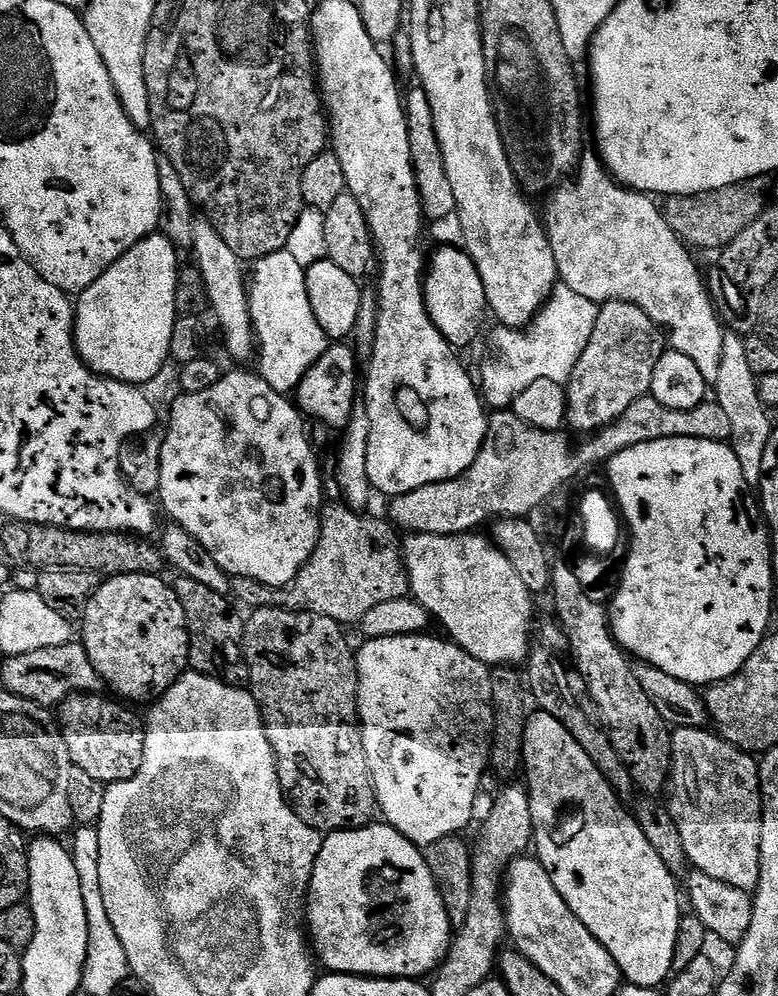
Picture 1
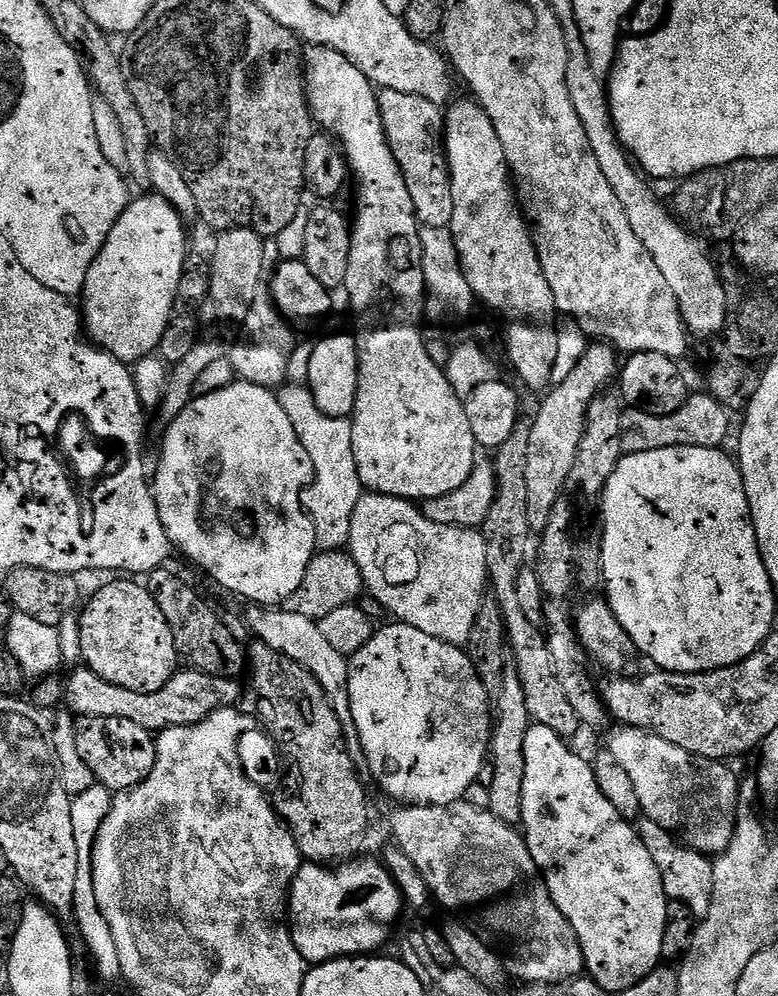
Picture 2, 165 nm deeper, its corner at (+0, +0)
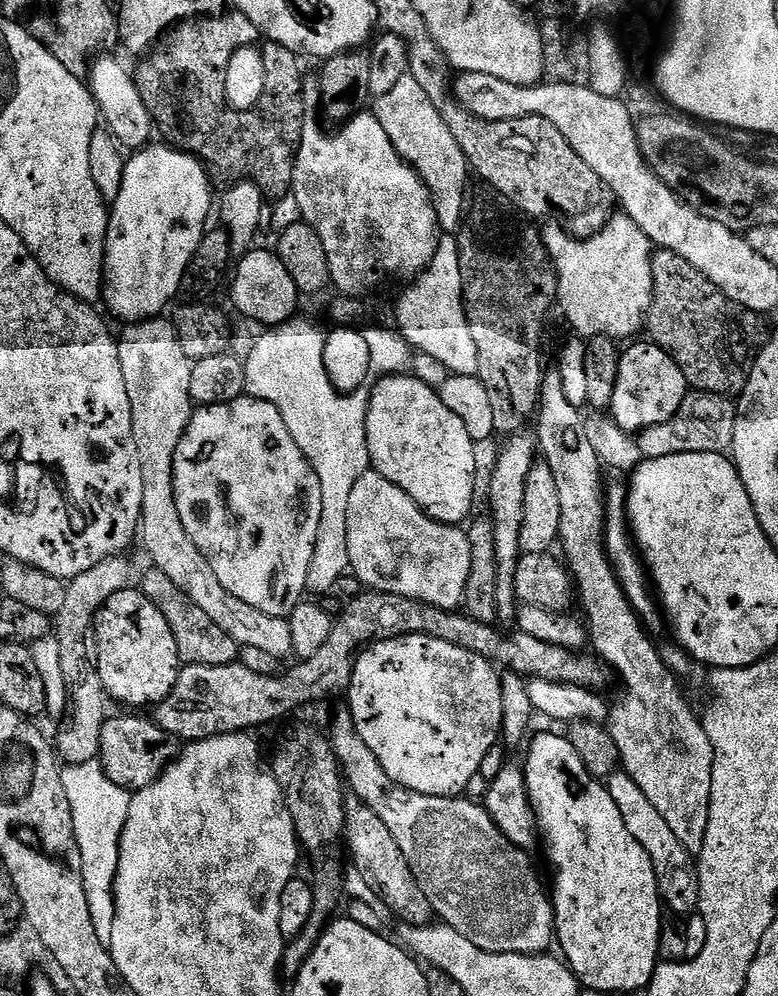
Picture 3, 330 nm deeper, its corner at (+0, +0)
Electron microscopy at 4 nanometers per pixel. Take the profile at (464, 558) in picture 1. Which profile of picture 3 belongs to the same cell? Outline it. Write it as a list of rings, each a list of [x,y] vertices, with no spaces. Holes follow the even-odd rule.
[[[375,470],[364,472],[362,478],[358,478],[358,483],[354,485],[354,494],[350,494],[350,507],[346,509],[346,550],[350,550],[348,566],[351,575],[356,575],[364,583],[363,587],[365,589],[373,592],[398,594],[402,598],[414,598],[415,600],[421,600],[423,604],[438,606],[442,610],[456,610],[464,603],[466,578],[470,578],[470,566],[472,565],[467,531],[463,527],[454,524],[439,524],[437,520],[431,520],[424,510],[416,505],[414,498],[410,498],[410,494],[406,494],[406,490],[394,486],[394,482],[382,478]]]

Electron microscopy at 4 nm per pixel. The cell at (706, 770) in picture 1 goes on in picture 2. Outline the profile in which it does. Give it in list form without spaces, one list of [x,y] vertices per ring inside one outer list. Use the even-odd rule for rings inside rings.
[[[618,728],[612,736],[610,750],[614,758],[622,762],[626,774],[630,774],[633,779],[643,815],[656,824],[661,824],[669,832],[679,834],[685,844],[709,858],[725,852],[736,834],[736,811],[740,808],[740,780],[728,769],[729,765],[718,760],[703,760],[700,756],[691,756],[689,752],[682,750],[682,746],[674,746],[674,742],[666,742],[666,738],[658,738],[658,734],[647,732],[645,728]]]

